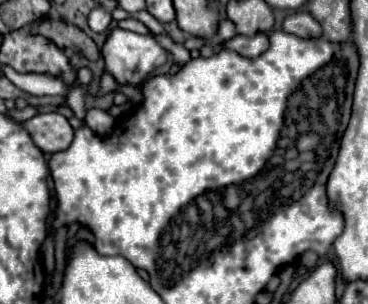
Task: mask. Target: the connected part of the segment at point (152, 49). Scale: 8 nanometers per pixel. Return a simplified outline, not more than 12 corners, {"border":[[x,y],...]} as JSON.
{"border":[[113,30],[103,50],[119,86],[143,86],[167,52],[153,36]]}

